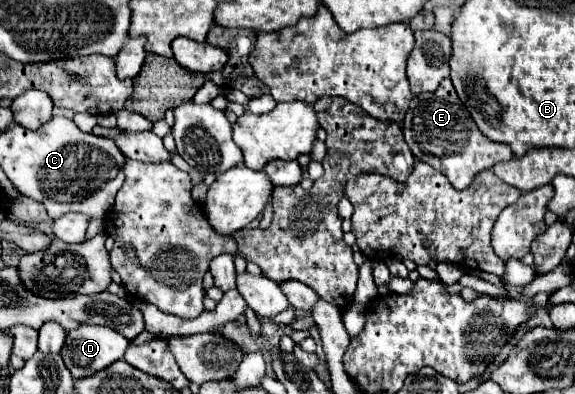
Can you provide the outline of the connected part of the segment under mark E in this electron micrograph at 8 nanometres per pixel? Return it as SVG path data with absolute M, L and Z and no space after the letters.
M444 79L444 83L440 83L434 93L420 93L412 99L410 109L402 121L402 133L412 155L444 173L454 189L466 189L476 173L514 157L508 145L494 143L480 133L466 107L460 103L450 79Z

